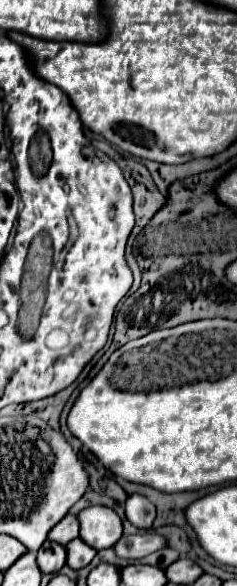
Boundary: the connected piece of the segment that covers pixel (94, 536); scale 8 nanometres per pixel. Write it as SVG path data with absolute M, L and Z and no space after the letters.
M89 506L77 514L79 538L95 550L111 548L121 538L121 518L107 506Z

